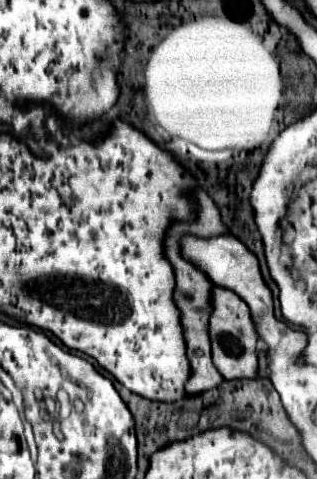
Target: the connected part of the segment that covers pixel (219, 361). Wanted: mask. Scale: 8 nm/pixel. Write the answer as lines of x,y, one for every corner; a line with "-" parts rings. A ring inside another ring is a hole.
212,286
210,296
212,296
212,312
208,320
208,334
212,342
212,362
216,370
226,380
254,378
258,370
258,356
256,356
258,336
246,302
240,296
236,296
232,290
226,290
222,286

